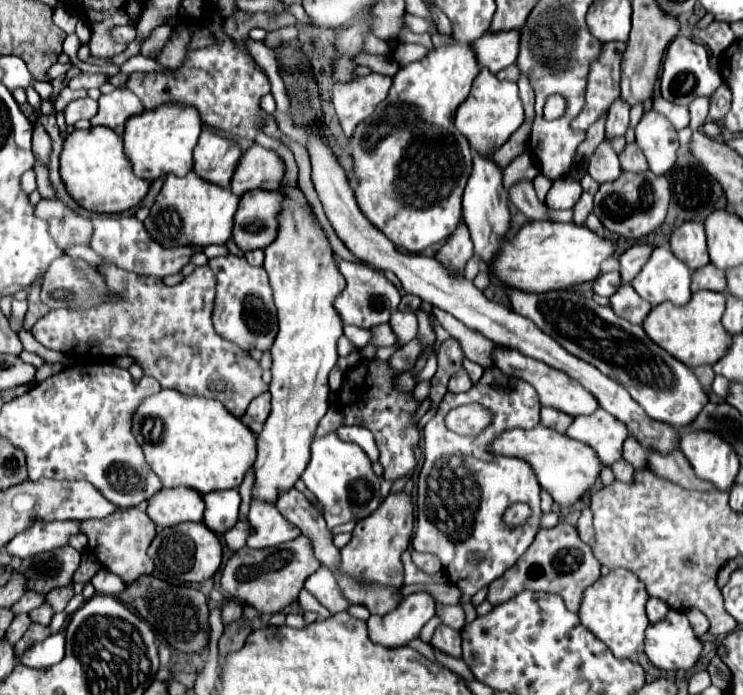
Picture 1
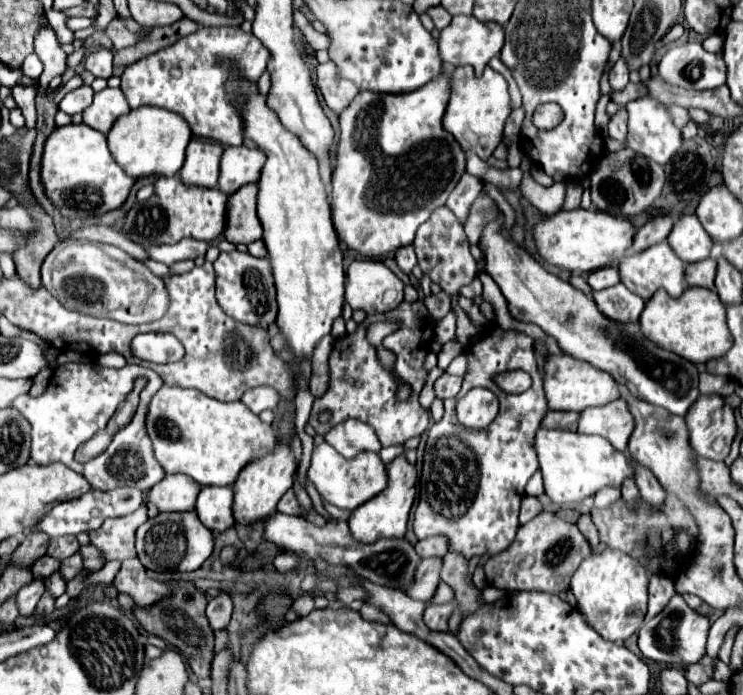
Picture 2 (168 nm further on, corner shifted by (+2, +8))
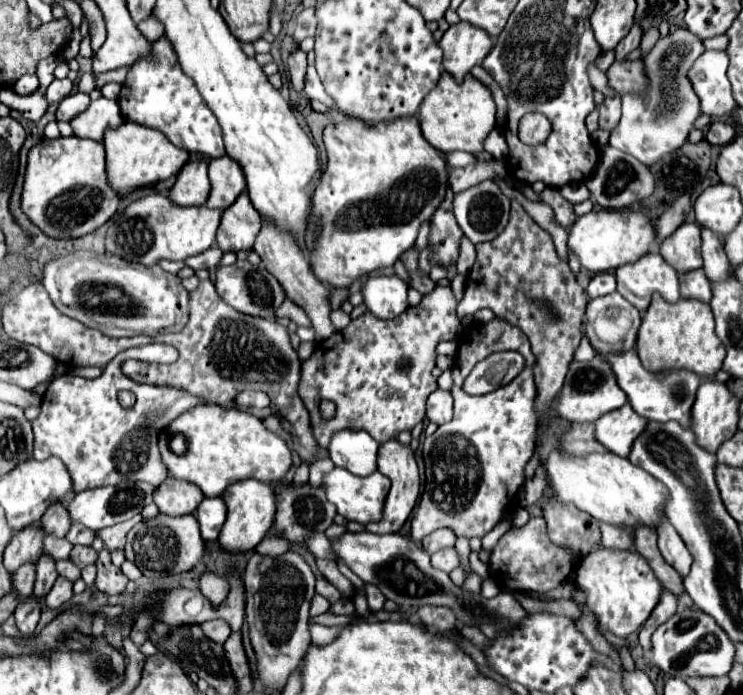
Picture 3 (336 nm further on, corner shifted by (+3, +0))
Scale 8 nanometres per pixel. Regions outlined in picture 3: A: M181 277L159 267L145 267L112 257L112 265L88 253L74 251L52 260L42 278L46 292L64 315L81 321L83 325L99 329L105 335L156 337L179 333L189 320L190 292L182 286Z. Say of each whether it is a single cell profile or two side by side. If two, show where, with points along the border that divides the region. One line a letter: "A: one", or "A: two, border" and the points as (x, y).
A: one

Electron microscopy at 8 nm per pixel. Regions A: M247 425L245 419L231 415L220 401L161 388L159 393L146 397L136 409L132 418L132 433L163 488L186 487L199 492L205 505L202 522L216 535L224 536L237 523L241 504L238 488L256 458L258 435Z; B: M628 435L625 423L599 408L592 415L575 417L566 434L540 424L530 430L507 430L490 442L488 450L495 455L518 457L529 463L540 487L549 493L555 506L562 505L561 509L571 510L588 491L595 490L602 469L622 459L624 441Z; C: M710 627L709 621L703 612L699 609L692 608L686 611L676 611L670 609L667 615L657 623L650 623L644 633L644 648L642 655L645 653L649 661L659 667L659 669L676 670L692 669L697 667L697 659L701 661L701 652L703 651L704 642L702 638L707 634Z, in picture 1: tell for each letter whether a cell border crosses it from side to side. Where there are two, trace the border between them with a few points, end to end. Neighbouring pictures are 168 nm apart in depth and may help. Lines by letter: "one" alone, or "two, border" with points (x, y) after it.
A: two, border (237, 489), (226, 488), (201, 495)
B: two, border (565, 434), (588, 444), (605, 465)
C: two, border (686, 611), (688, 621), (695, 633), (701, 638)

